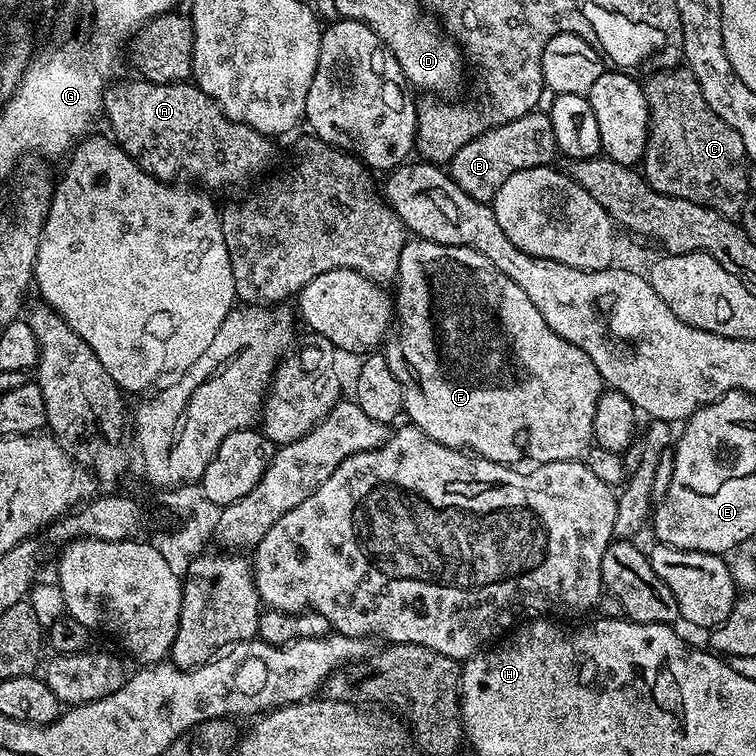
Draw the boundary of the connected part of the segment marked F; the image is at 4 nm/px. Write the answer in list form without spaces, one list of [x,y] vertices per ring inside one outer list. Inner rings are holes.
[[[409,239],[402,254],[398,258],[398,266],[394,277],[394,331],[387,337],[383,345],[382,354],[386,362],[390,362],[390,370],[394,370],[394,378],[402,386],[405,417],[409,416],[411,423],[423,430],[427,436],[434,438],[434,442],[444,444],[447,448],[459,448],[469,454],[483,456],[485,460],[492,460],[496,464],[509,466],[519,465],[519,460],[532,459],[533,465],[575,460],[583,457],[593,443],[594,410],[598,410],[598,398],[606,391],[602,374],[598,374],[598,366],[590,362],[590,354],[586,354],[578,346],[566,342],[550,326],[546,326],[546,318],[538,314],[538,306],[526,298],[526,290],[518,286],[490,258],[478,254],[478,250],[466,246],[446,246],[438,242]]]

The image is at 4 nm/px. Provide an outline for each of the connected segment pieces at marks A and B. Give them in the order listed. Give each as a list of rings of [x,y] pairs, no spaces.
[[[143,78],[135,79],[122,81],[116,89],[113,87],[105,95],[102,112],[105,117],[108,115],[115,143],[142,171],[154,179],[172,182],[180,178],[176,176],[189,172],[197,180],[193,180],[197,185],[216,193],[223,188],[236,188],[239,184],[246,183],[251,176],[260,175],[275,162],[276,148],[272,145],[275,143],[269,137],[242,122],[231,120],[216,105],[214,98],[206,95],[195,83],[151,84]]]
[[[537,110],[522,118],[487,128],[478,138],[466,142],[466,146],[462,146],[462,150],[458,150],[450,162],[450,175],[455,184],[470,194],[470,198],[490,202],[510,174],[551,165],[555,161],[552,159],[557,159],[557,156],[556,139],[548,113]]]

